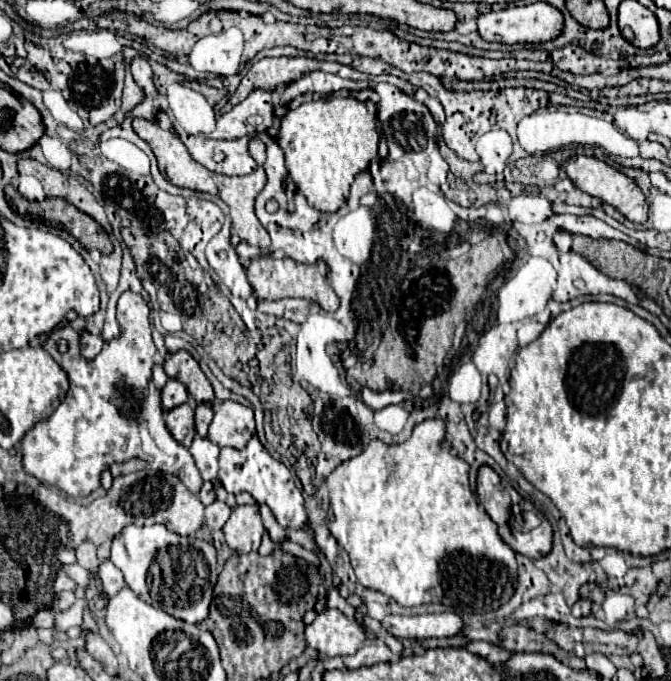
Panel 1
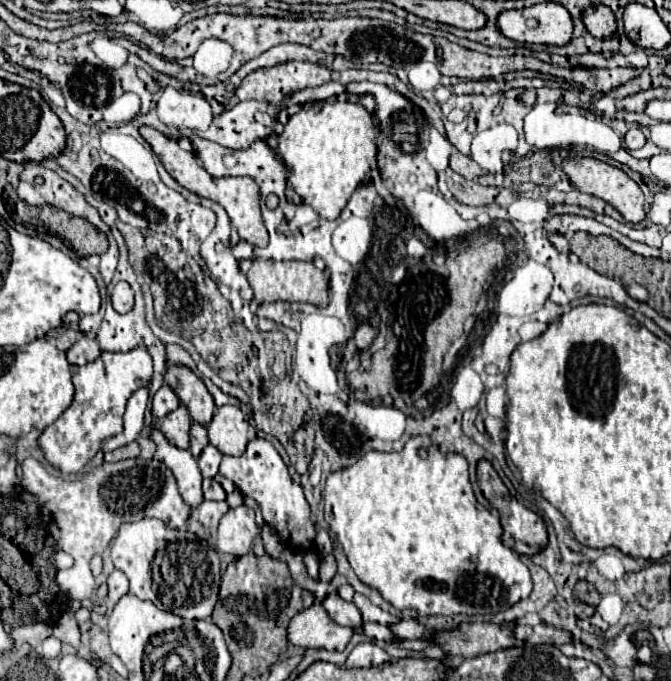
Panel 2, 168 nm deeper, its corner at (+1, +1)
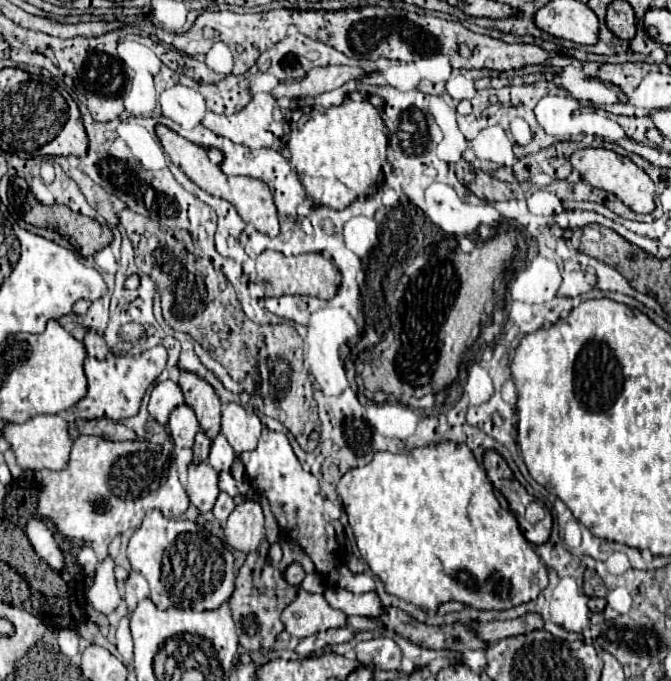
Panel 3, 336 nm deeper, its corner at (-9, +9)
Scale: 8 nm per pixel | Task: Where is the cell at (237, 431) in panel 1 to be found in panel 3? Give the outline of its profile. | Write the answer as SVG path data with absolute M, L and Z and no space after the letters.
M230 402L222 410L222 434L236 454L254 450L260 438L262 422L256 414L248 414L240 404Z

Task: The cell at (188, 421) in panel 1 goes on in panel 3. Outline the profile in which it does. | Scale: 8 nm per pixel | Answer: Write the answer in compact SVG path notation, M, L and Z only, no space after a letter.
M188 404L174 408L174 412L170 414L168 426L170 426L170 434L172 434L172 440L176 442L176 446L182 446L182 448L194 446L194 436L198 432L200 424L198 424L194 410Z

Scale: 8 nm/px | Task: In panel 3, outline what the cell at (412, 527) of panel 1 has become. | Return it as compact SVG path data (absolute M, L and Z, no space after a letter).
M444 442L444 444L432 444L432 446L422 446L422 448L414 448L412 452L404 452L404 454L392 454L392 452L376 452L374 460L362 468L352 468L350 472L346 472L342 476L342 480L336 486L336 492L342 500L344 512L348 514L348 522L354 530L356 536L356 544L360 550L360 556L366 560L366 564L370 566L370 570L384 582L386 592L392 596L398 596L406 602L412 602L416 606L420 606L426 614L436 612L436 608L444 602L450 600L458 600L466 606L472 606L476 610L506 610L506 608L514 608L522 602L530 602L534 598L538 598L538 594L548 586L548 574L546 574L546 566L540 560L540 556L532 550L532 544L524 538L524 534L518 528L518 522L514 518L514 514L510 510L502 510L496 496L494 496L494 486L488 480L484 468L474 460L474 454L470 452L470 448L466 448L466 444L454 444L454 442Z

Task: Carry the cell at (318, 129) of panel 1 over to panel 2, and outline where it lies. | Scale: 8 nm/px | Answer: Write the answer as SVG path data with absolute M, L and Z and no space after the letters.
M346 100L322 102L320 108L312 106L290 116L278 138L278 154L288 170L288 182L304 204L312 206L322 218L336 220L352 192L377 164L376 132L366 108Z

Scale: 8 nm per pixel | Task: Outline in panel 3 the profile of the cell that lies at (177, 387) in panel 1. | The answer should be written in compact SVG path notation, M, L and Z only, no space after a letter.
M164 380L164 382L158 382L156 388L152 390L148 410L158 424L166 424L170 412L180 404L184 404L184 396L182 396L180 386L172 380Z

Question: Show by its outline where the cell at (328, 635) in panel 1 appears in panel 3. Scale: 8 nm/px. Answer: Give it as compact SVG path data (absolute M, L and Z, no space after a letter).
M300 590L298 598L282 612L286 632L296 638L306 638L330 628L346 628L346 620L346 614L330 608L322 594L312 594L306 590Z

